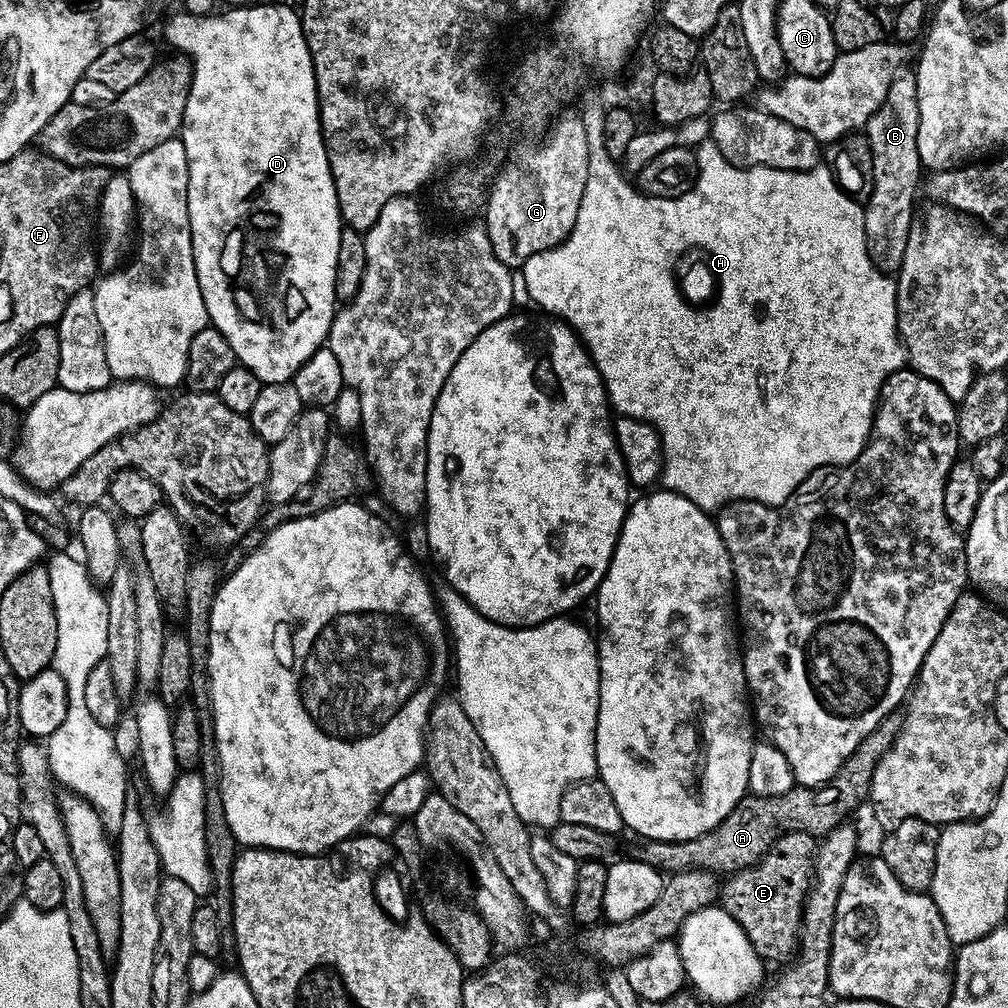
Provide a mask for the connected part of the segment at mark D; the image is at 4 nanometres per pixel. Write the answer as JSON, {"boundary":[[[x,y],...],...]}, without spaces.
{"boundary":[[[258,4],[254,8],[232,8],[221,16],[216,15],[195,16],[177,10],[164,24],[164,36],[176,47],[173,49],[189,57],[194,65],[192,85],[186,98],[184,122],[178,133],[179,140],[186,146],[188,159],[188,217],[194,266],[211,327],[223,334],[234,350],[237,361],[243,367],[249,368],[259,378],[261,385],[287,384],[299,368],[327,341],[332,320],[338,311],[336,267],[342,221],[334,178],[328,165],[324,136],[320,132],[320,101],[316,98],[312,55],[306,46],[304,27],[300,25],[300,13],[295,7],[292,9],[284,4]]]}

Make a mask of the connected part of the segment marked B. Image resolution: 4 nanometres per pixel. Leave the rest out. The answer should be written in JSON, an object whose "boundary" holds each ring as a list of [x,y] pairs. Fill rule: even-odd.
{"boundary":[[[901,70],[892,79],[890,90],[880,108],[872,115],[866,125],[868,145],[874,158],[874,178],[872,179],[872,193],[863,205],[864,229],[866,230],[866,250],[880,272],[889,274],[899,273],[902,258],[906,254],[908,238],[914,231],[912,225],[912,211],[916,208],[916,187],[921,187],[922,165],[918,158],[918,90],[916,77],[911,71]]]}

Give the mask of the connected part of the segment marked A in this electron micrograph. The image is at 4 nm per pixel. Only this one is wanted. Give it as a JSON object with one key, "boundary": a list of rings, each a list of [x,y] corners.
{"boundary":[[[894,711],[880,723],[857,748],[844,759],[835,776],[818,788],[793,786],[781,796],[753,796],[736,805],[714,830],[689,840],[637,839],[630,852],[631,859],[649,864],[664,874],[686,872],[689,868],[704,868],[707,872],[731,874],[757,864],[770,846],[786,832],[805,832],[823,838],[849,819],[848,815],[868,800],[868,791],[878,762],[890,750],[904,724],[904,716]]]}

